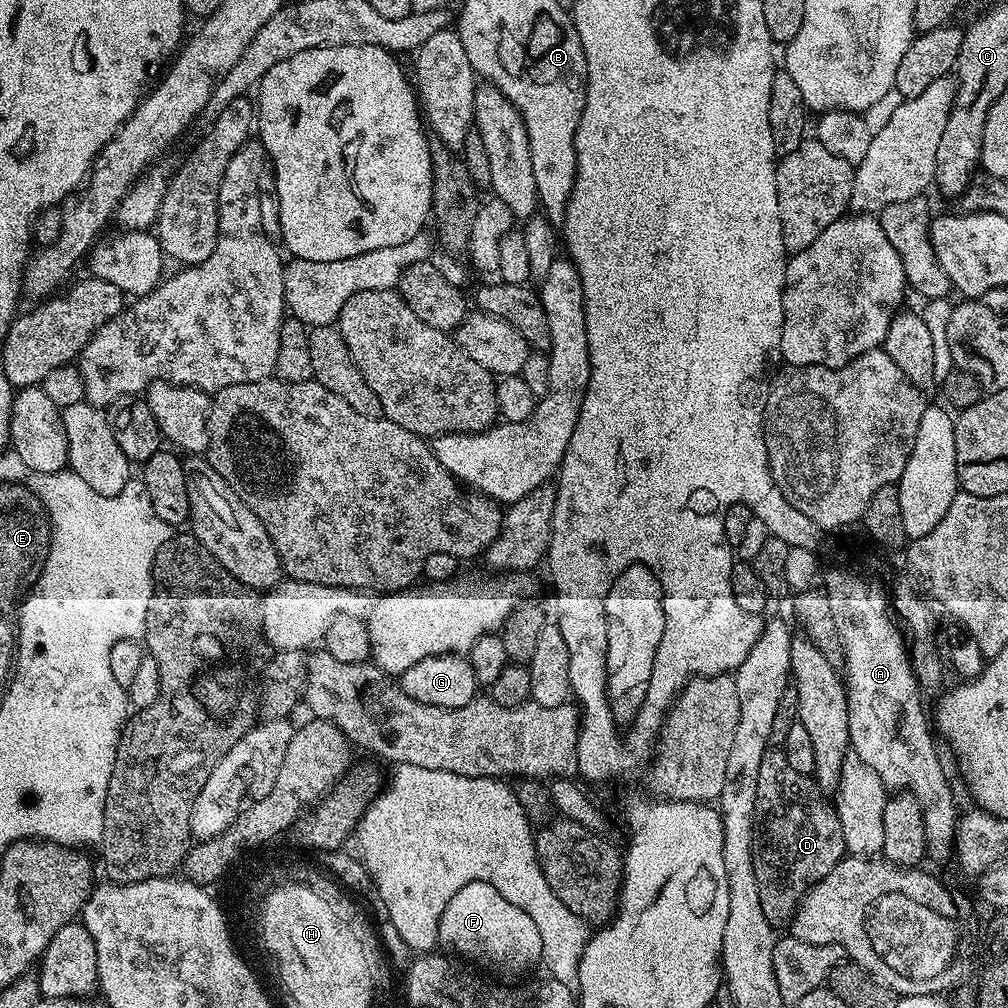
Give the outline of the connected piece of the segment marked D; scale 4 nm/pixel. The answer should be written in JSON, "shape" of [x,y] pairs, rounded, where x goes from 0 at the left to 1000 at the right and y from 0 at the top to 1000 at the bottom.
{"shape":[[[789,682],[778,684],[776,692],[772,696],[772,708],[768,708],[768,720],[762,733],[762,742],[756,748],[756,760],[752,763],[752,796],[750,797],[750,830],[746,836],[748,847],[748,867],[752,871],[752,895],[756,895],[756,907],[767,919],[781,918],[790,908],[790,901],[795,893],[831,855],[839,848],[833,813],[828,801],[817,795],[813,782],[809,778],[806,770],[797,770],[782,758],[778,747],[780,728],[784,728],[784,720],[791,717],[790,697],[792,688]]]}

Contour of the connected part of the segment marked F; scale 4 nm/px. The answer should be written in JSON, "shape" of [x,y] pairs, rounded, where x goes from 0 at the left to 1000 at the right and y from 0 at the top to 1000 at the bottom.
{"shape":[[[477,873],[458,879],[446,891],[442,903],[438,903],[435,933],[454,947],[500,968],[516,968],[538,952],[538,931],[534,919],[530,919],[530,911],[510,899],[510,895],[498,891],[488,877]]]}

